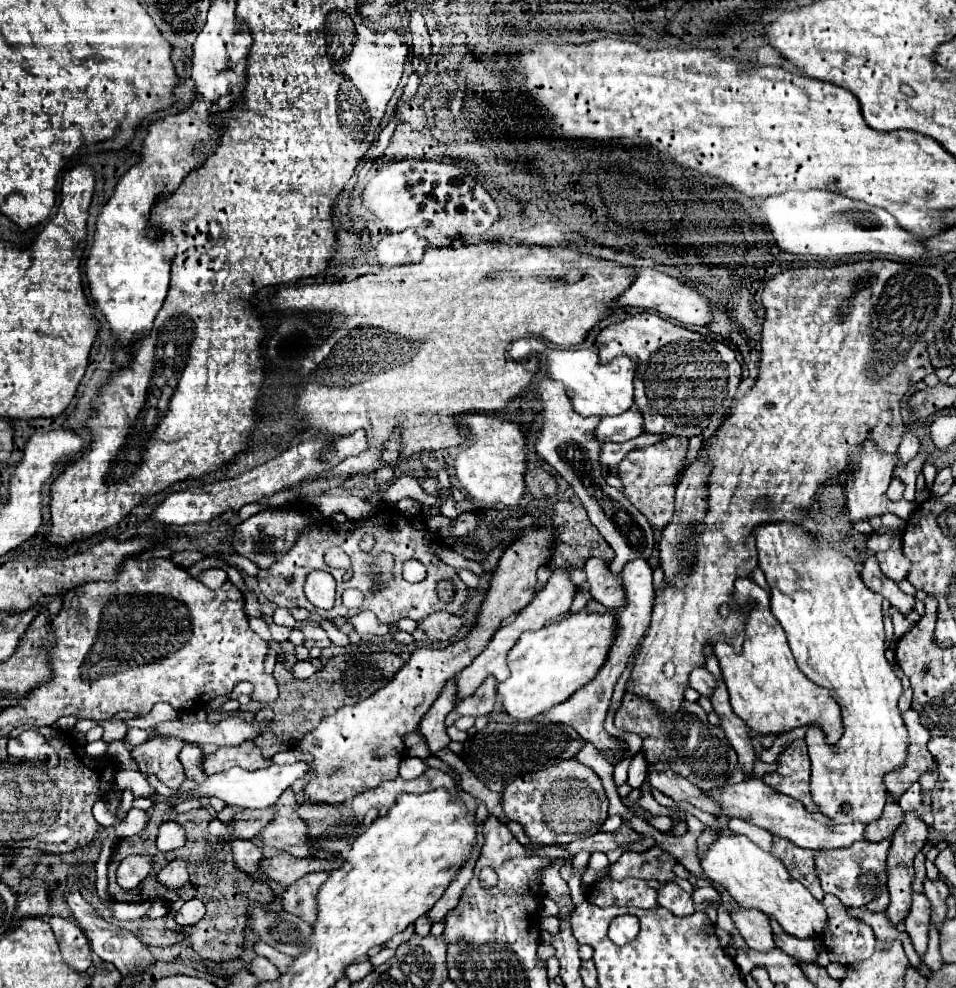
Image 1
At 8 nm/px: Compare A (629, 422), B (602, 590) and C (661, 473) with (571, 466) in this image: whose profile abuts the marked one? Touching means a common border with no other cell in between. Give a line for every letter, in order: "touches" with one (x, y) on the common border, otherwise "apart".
A: touches (594, 434)
B: touches (610, 571)
C: touches (637, 510)

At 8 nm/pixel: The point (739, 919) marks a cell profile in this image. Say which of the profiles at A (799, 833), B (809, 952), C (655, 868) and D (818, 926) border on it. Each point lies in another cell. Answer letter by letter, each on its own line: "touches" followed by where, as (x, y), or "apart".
A: apart
B: touches (772, 931)
C: apart
D: touches (751, 908)

